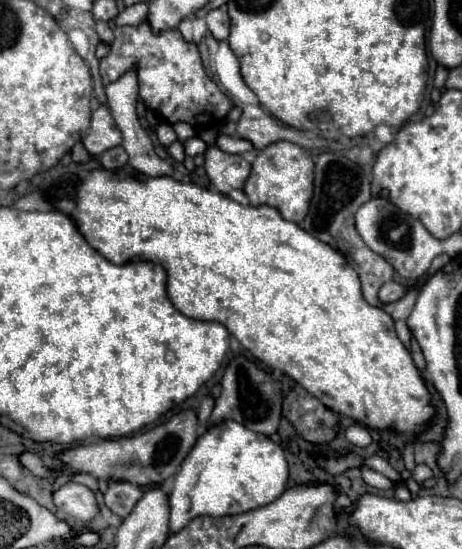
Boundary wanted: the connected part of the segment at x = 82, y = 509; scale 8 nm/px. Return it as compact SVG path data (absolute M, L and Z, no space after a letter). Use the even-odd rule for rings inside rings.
M73 481L57 489L53 493L53 501L59 513L83 523L89 523L99 515L99 503L95 499L95 493L89 487L73 483Z

